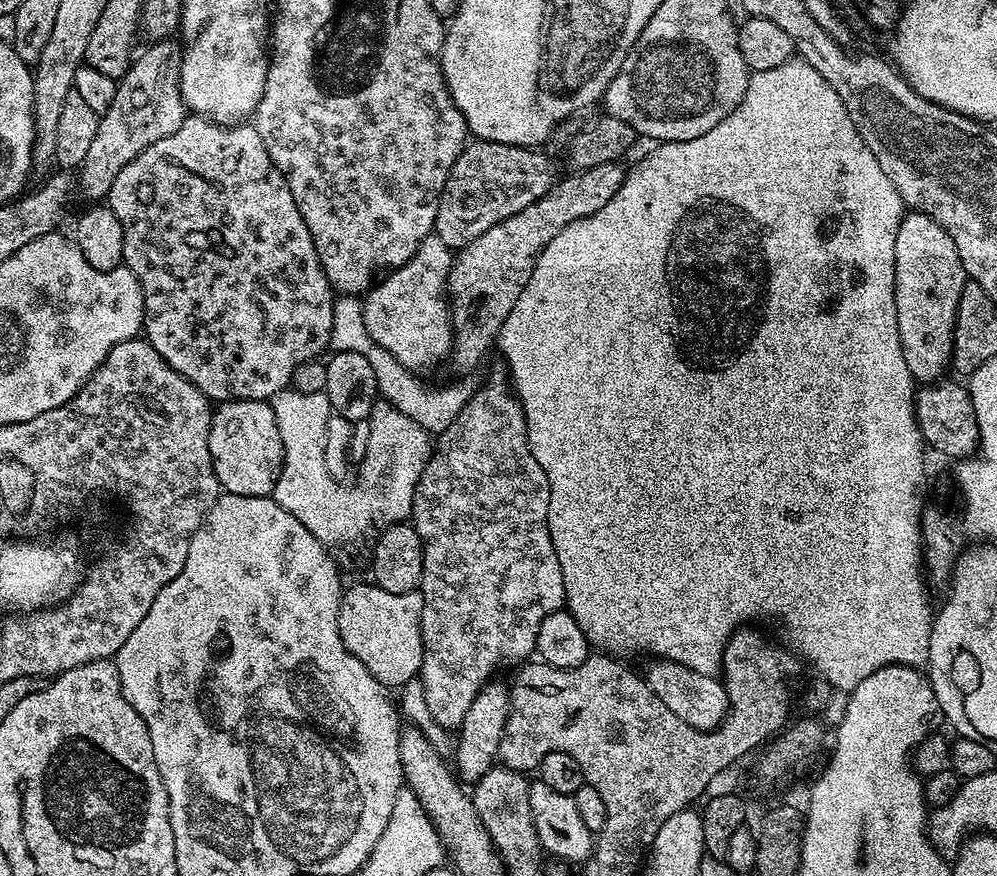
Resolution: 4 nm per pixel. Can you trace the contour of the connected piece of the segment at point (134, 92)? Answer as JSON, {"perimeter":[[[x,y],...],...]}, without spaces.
{"perimeter":[[[175,39],[158,40],[147,45],[144,53],[137,55],[127,74],[120,77],[116,85],[114,102],[110,110],[100,116],[98,134],[86,158],[78,169],[78,188],[84,191],[88,202],[100,202],[107,197],[114,178],[118,178],[122,166],[129,164],[142,150],[154,146],[161,138],[174,134],[182,126],[186,115],[186,105],[180,93],[180,67],[182,48]]]}

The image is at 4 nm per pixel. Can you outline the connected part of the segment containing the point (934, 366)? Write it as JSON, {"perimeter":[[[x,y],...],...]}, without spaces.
{"perimeter":[[[909,211],[902,218],[902,226],[898,228],[898,242],[894,244],[894,262],[896,263],[894,302],[898,310],[898,338],[902,342],[902,354],[906,357],[906,366],[910,366],[910,374],[913,381],[919,382],[921,385],[939,381],[943,377],[940,375],[946,370],[949,371],[952,363],[952,335],[956,325],[956,311],[958,310],[958,302],[962,298],[962,290],[964,289],[964,281],[966,279],[962,258],[958,258],[958,249],[954,247],[954,238],[950,238],[950,234],[946,234],[946,230],[942,230],[942,226],[938,226],[938,222],[934,222],[934,218],[930,218],[921,212]]]}

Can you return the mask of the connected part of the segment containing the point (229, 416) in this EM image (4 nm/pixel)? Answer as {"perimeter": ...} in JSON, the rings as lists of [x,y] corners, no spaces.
{"perimeter":[[[265,400],[223,401],[212,415],[210,454],[215,476],[226,494],[239,497],[269,496],[285,462],[275,407]]]}

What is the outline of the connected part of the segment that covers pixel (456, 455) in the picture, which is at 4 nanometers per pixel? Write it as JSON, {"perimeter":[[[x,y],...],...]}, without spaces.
{"perimeter":[[[492,380],[488,385],[477,387],[472,397],[462,406],[458,418],[450,422],[450,426],[435,441],[432,456],[422,470],[422,478],[416,484],[416,497],[412,503],[410,523],[418,530],[418,538],[422,538],[424,551],[424,565],[422,566],[422,582],[418,591],[422,594],[422,666],[418,677],[424,688],[426,706],[430,706],[432,723],[439,724],[445,730],[459,729],[462,718],[466,718],[466,710],[470,710],[470,702],[478,698],[478,694],[489,680],[493,679],[499,664],[516,664],[527,661],[536,651],[536,635],[542,618],[561,611],[564,603],[564,579],[562,566],[558,566],[558,558],[554,554],[554,542],[550,542],[548,529],[548,512],[550,511],[550,482],[546,482],[546,470],[538,466],[534,454],[530,450],[528,441],[528,423],[519,400],[516,399],[513,389],[507,383]]]}

